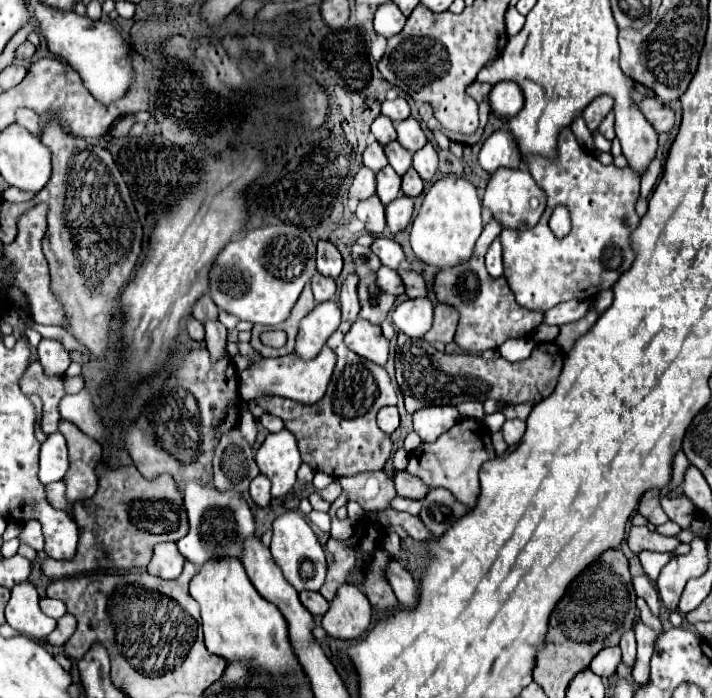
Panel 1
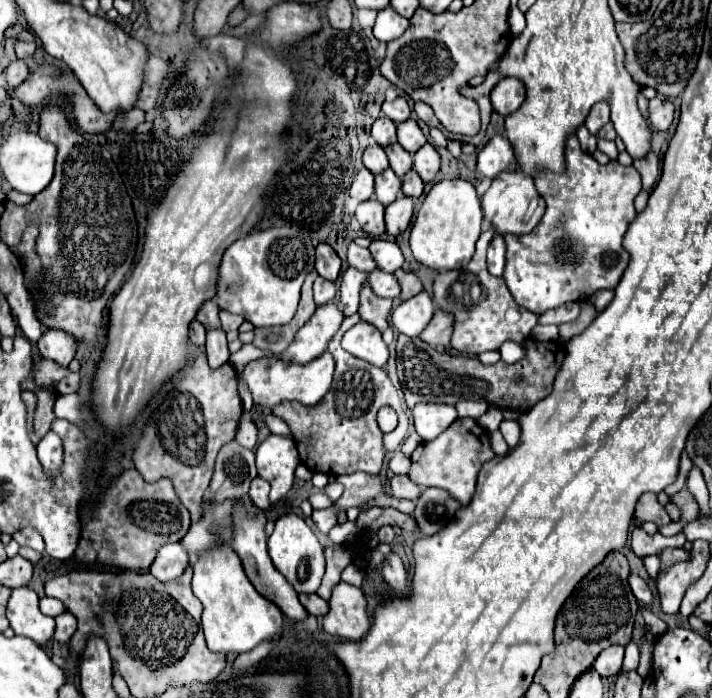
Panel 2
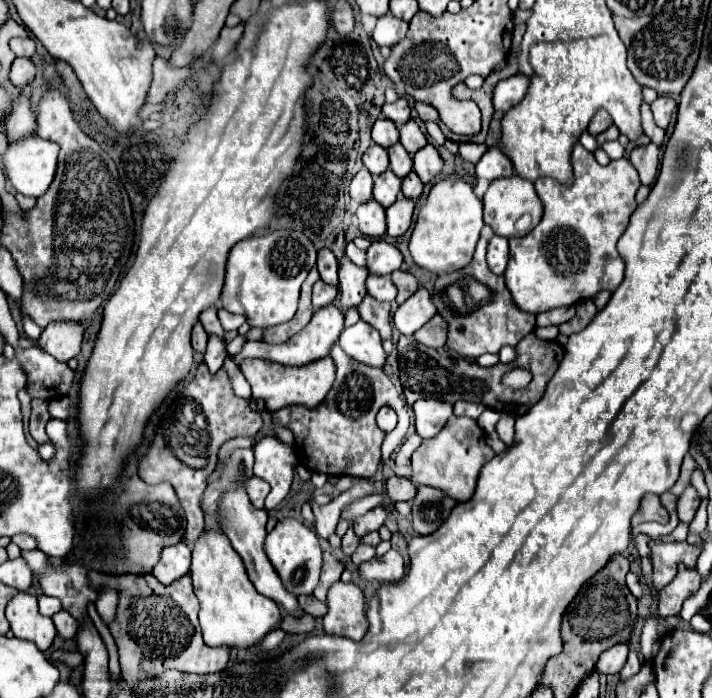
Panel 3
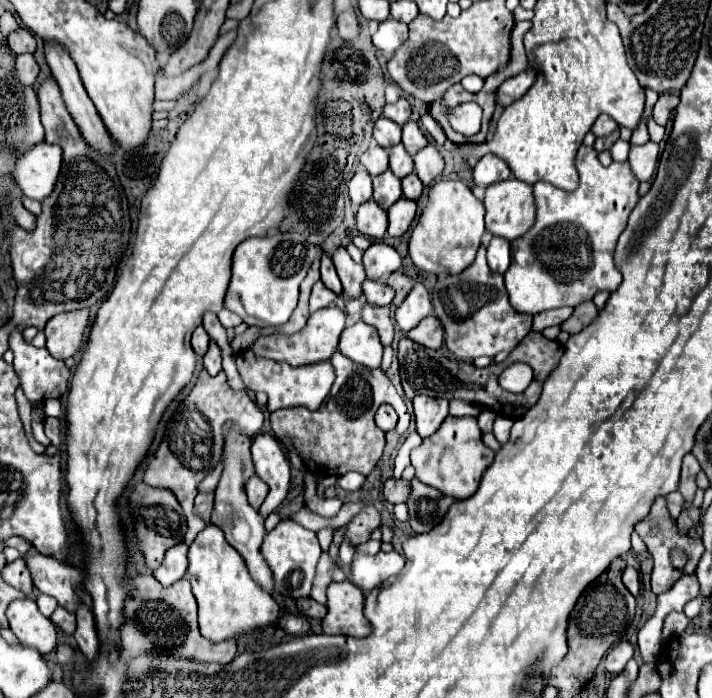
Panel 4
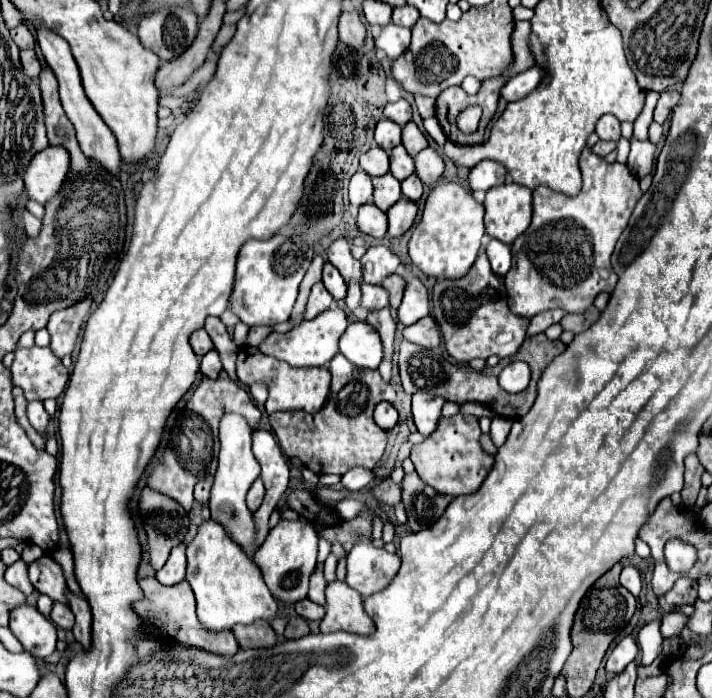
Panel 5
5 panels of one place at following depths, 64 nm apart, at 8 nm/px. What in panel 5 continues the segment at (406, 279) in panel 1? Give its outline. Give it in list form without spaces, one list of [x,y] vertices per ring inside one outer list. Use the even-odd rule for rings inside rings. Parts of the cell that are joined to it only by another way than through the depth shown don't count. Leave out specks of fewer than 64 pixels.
[[[392,274],[392,276],[388,276],[388,278],[384,280],[382,286],[384,286],[384,288],[388,290],[388,294],[390,294],[390,306],[392,306],[392,308],[398,308],[400,302],[402,302],[404,290],[406,290],[406,280],[404,280],[402,276],[398,276],[398,274]]]

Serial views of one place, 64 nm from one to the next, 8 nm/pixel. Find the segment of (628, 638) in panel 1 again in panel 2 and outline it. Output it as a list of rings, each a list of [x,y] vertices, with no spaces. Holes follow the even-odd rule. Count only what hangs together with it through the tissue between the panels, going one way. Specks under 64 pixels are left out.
[[[630,640],[624,648],[626,648],[624,670],[636,670],[636,664],[638,664],[638,644],[634,640]]]

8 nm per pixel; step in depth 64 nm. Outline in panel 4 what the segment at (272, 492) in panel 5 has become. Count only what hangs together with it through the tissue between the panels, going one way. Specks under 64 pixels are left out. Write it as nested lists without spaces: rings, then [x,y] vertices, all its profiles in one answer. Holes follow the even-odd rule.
[[[258,434],[252,440],[252,460],[256,474],[270,486],[270,492],[260,506],[260,514],[266,518],[286,498],[290,488],[290,462],[278,438],[272,434]]]

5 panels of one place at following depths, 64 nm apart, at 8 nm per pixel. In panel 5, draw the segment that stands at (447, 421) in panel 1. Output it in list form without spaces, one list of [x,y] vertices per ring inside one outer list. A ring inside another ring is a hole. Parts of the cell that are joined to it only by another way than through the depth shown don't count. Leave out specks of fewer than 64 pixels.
[[[416,392],[412,396],[412,414],[416,428],[422,436],[430,436],[442,416],[442,406],[446,404],[444,398],[440,396],[428,396],[426,392]]]

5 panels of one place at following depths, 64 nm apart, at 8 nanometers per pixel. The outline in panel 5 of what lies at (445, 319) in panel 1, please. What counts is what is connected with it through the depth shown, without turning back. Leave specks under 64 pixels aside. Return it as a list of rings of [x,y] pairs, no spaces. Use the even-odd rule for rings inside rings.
[[[426,316],[426,318],[418,320],[416,324],[404,328],[404,338],[422,348],[438,348],[442,334],[440,334],[436,320],[432,316]]]

